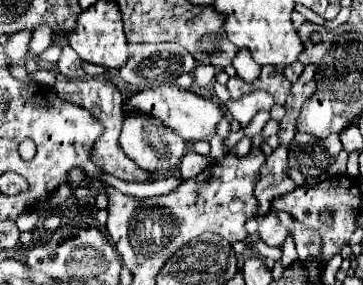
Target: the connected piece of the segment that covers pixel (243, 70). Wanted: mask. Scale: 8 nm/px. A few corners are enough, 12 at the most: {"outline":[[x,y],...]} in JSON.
{"outline":[[241,49],[233,67],[237,77],[253,83],[261,75],[261,67]]}

